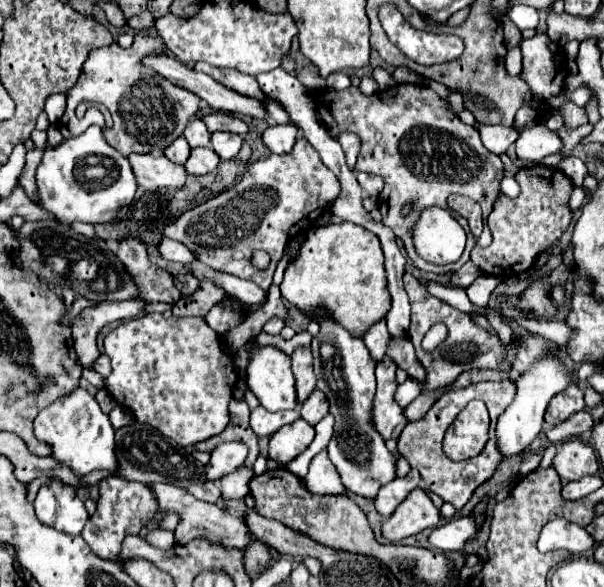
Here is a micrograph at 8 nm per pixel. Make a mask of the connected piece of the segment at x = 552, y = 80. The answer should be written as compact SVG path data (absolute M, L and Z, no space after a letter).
M538 33L532 39L520 43L522 49L522 73L520 77L530 85L534 95L550 99L564 85L564 65L556 73L556 63L566 63L564 51L560 45L550 41L546 33Z

